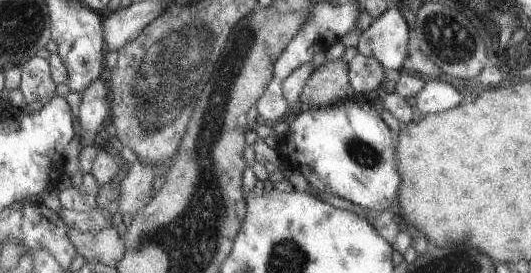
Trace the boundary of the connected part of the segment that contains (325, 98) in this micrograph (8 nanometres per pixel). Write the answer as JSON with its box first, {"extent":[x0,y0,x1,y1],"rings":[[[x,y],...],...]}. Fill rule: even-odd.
{"extent":[300,57,353,108],"rings":[[[342,57],[326,60],[305,81],[300,103],[308,108],[330,107],[353,95],[346,75],[347,63]]]}

